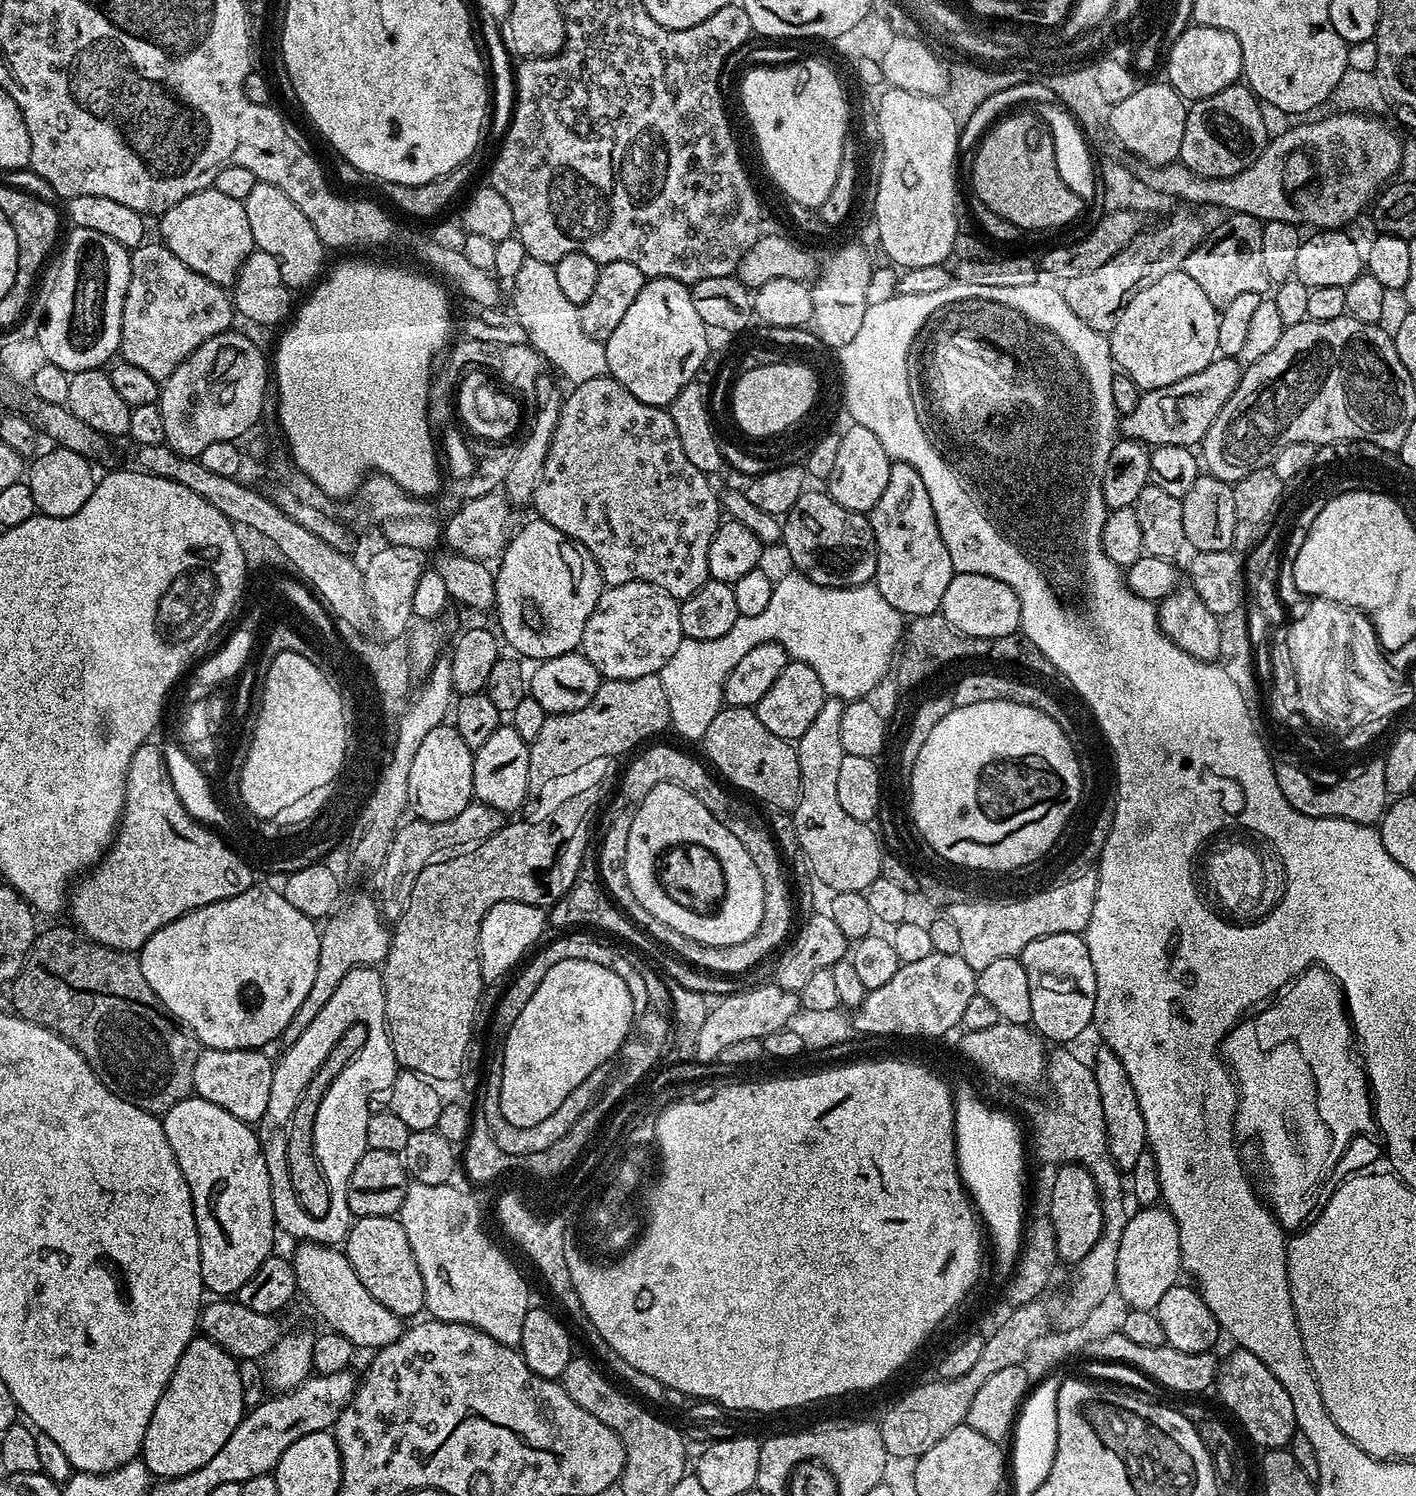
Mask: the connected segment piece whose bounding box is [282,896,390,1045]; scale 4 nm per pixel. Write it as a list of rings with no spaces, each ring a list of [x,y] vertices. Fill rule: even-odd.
[[[360,896],[348,905],[345,903],[344,910],[342,908],[337,911],[323,925],[325,928],[322,928],[320,932],[320,949],[318,950],[318,966],[314,974],[314,986],[310,986],[310,994],[306,994],[306,998],[302,998],[302,1003],[298,1005],[298,1010],[294,1010],[294,1018],[286,1022],[286,1030],[282,1037],[285,1045],[298,1042],[298,1038],[302,1038],[306,1026],[310,1026],[314,1018],[318,1018],[318,1010],[322,1010],[322,1006],[330,1002],[330,994],[338,990],[338,982],[342,982],[342,978],[346,978],[348,972],[353,972],[355,968],[383,965],[388,953],[390,932],[387,927],[384,929],[384,924],[380,921],[380,912],[376,909],[377,901],[373,900],[368,896]]]

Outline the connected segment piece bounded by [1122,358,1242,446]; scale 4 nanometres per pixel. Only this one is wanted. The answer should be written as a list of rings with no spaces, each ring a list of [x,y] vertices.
[[[1232,358],[1217,359],[1213,364],[1212,361],[1205,363],[1201,372],[1195,372],[1193,376],[1187,376],[1166,386],[1168,392],[1154,388],[1152,390],[1156,396],[1152,396],[1149,391],[1145,391],[1148,400],[1137,399],[1129,410],[1128,417],[1123,417],[1123,435],[1133,442],[1143,442],[1148,446],[1162,445],[1166,440],[1192,440],[1192,436],[1200,432],[1200,420],[1208,416],[1204,408],[1216,408],[1216,404],[1227,405],[1236,394],[1241,365],[1236,365],[1237,361]]]

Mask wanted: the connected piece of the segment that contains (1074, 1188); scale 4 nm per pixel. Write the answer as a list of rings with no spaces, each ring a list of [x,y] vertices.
[[[1064,1162],[1055,1169],[1056,1177],[1052,1180],[1052,1193],[1048,1196],[1048,1216],[1052,1219],[1052,1236],[1056,1239],[1054,1251],[1061,1261],[1069,1260],[1069,1265],[1076,1265],[1078,1261],[1099,1240],[1100,1231],[1104,1224],[1104,1215],[1101,1212],[1101,1201],[1097,1195],[1097,1185],[1087,1167],[1079,1168],[1076,1162]]]

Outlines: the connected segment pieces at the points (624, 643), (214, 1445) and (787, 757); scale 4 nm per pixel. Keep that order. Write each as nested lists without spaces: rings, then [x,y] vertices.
[[[635,580],[601,591],[598,606],[586,622],[580,648],[604,680],[629,680],[659,674],[683,639],[678,601],[650,582]]]
[[[193,1338],[188,1343],[182,1358],[178,1358],[178,1366],[170,1378],[168,1389],[162,1394],[162,1398],[158,1398],[158,1406],[154,1406],[150,1426],[146,1426],[142,1459],[153,1477],[175,1478],[190,1474],[206,1466],[210,1458],[214,1458],[214,1454],[218,1454],[218,1450],[226,1446],[226,1438],[234,1434],[234,1430],[246,1415],[244,1380],[240,1377],[239,1366],[241,1367],[237,1357],[231,1356],[225,1348],[212,1340]]]
[[[721,707],[702,737],[703,744],[704,752],[708,755],[707,763],[733,789],[736,787],[749,792],[753,801],[765,800],[776,808],[795,809],[800,800],[800,759],[796,753],[797,745],[791,740],[778,738],[778,734],[770,734],[770,730],[762,726],[762,718],[758,718],[751,707]]]

